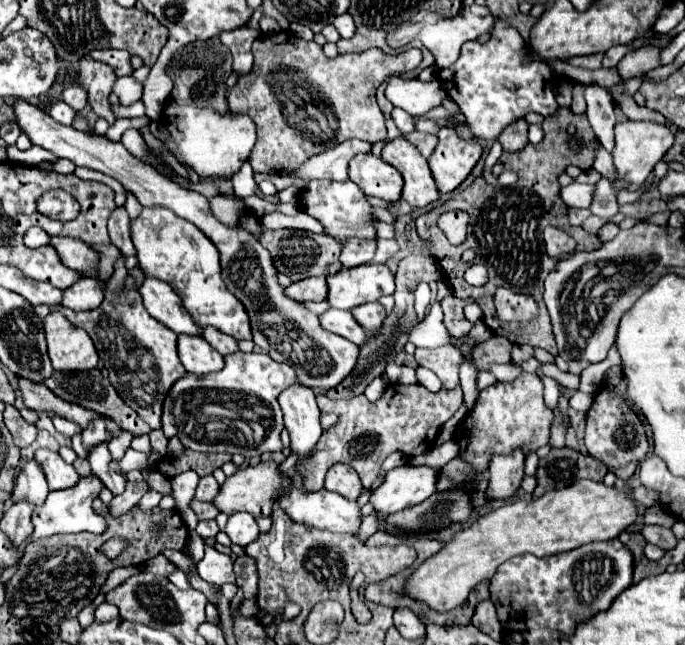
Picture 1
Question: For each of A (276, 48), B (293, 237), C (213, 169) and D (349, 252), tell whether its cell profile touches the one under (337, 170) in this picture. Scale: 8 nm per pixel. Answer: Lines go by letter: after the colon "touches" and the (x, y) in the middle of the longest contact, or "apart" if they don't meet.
A: touches (332, 147)
B: apart
C: apart
D: apart

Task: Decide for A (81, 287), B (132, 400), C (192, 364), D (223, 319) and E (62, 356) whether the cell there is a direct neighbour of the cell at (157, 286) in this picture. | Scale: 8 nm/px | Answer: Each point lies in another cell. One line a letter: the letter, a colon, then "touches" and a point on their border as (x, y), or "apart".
A: apart
B: touches (151, 314)
C: touches (188, 334)
D: touches (175, 293)
E: apart

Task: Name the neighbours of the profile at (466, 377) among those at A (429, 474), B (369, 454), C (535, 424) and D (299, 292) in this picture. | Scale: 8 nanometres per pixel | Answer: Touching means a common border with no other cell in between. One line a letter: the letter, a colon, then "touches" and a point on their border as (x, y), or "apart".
A: apart
B: touches (461, 392)
C: touches (475, 402)
D: apart

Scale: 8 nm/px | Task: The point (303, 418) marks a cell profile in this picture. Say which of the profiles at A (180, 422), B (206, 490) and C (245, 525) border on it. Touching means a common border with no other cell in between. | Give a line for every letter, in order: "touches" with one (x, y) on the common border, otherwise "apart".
A: touches (279, 404)
B: apart
C: apart

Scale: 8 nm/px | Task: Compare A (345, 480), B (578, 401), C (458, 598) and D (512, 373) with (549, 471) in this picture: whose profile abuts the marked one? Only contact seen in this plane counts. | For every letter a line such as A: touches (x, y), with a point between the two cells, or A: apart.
A: apart
B: apart
C: touches (568, 485)
D: apart

